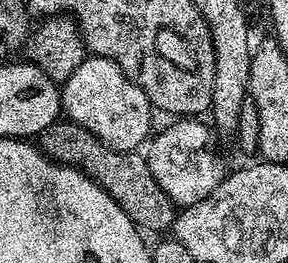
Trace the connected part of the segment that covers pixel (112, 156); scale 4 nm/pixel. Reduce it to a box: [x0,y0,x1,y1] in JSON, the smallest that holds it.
[37,120,177,232]

